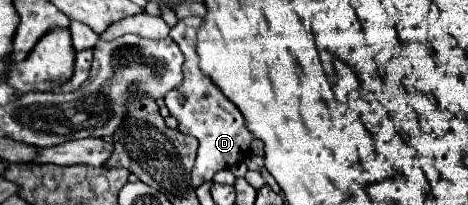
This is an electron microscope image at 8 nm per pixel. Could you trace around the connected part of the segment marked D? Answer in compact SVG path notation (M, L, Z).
M185 18L179 20L175 28L171 28L169 36L177 42L177 46L181 48L185 62L183 62L183 82L167 92L164 97L165 106L168 108L170 115L179 120L179 130L187 132L191 136L195 136L199 140L199 150L197 150L197 160L195 166L191 170L191 188L199 188L203 182L213 180L213 176L223 170L223 168L231 168L239 162L245 160L245 156L249 156L249 144L253 140L253 134L245 128L245 120L239 112L239 108L225 100L225 96L221 96L221 90L215 88L213 82L209 82L209 78L205 78L205 74L199 70L199 60L197 60L197 30L201 28L203 20L201 18Z

